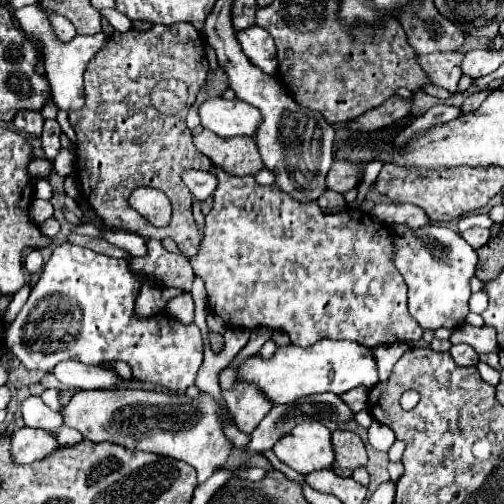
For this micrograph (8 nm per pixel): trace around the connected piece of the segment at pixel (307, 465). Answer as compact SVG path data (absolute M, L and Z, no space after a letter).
M303 421L273 445L275 455L285 465L307 475L317 469L329 469L333 463L331 431L317 421Z

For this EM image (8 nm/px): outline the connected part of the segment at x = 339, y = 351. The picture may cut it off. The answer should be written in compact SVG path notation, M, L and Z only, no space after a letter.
M321 339L309 347L283 345L277 347L271 359L263 359L259 353L251 355L239 363L235 373L239 381L255 385L275 405L293 403L301 397L325 391L341 395L359 385L371 389L379 381L373 353L367 351L367 347L357 345L353 341L337 341L337 339Z

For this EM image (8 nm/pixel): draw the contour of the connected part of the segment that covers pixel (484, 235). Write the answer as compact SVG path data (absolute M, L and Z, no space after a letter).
M471 227L465 233L461 233L465 237L465 241L469 241L469 245L473 249L479 249L481 245L485 245L485 241L489 241L491 231L489 229L481 229L481 227Z

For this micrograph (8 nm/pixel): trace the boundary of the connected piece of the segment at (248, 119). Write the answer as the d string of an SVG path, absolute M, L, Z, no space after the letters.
M211 97L211 99L205 99L201 105L199 105L199 117L201 117L201 125L221 137L235 137L235 135L251 135L257 131L257 123L261 121L261 113L259 109L255 109L253 105L245 103L245 101L239 101L239 99L225 99L225 97Z

